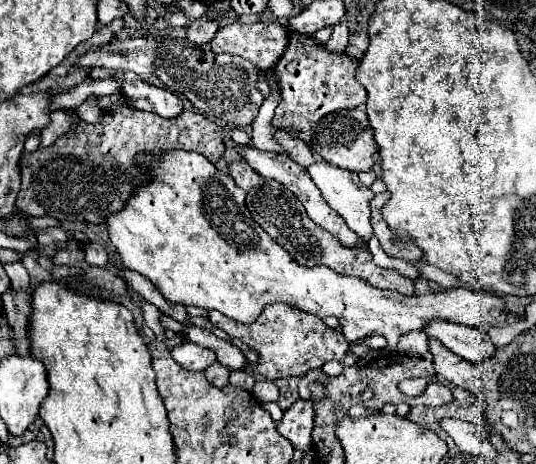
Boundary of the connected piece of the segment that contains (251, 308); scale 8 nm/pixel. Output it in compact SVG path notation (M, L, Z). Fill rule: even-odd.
M177 149L151 155L139 153L137 159L143 173L147 175L147 183L141 183L131 193L121 211L107 215L105 225L111 243L117 247L121 263L127 269L133 269L147 277L163 293L163 297L173 303L217 309L223 315L249 325L259 317L265 305L283 301L321 319L335 315L343 325L343 335L349 339L349 343L361 341L369 335L383 335L387 340L386 350L389 353L397 353L397 341L401 335L407 335L415 329L423 329L423 325L431 319L445 319L477 329L483 327L483 331L507 319L505 301L487 291L449 289L439 293L407 297L397 291L377 289L357 277L343 277L323 265L297 265L291 259L291 255L251 219L251 213L245 209L243 189L235 185L231 175L219 171L219 167L209 163L201 153Z

